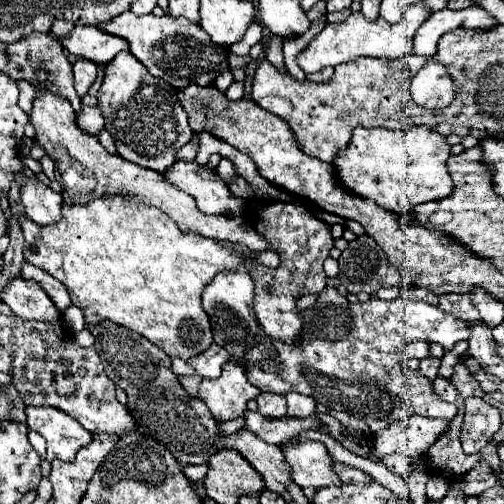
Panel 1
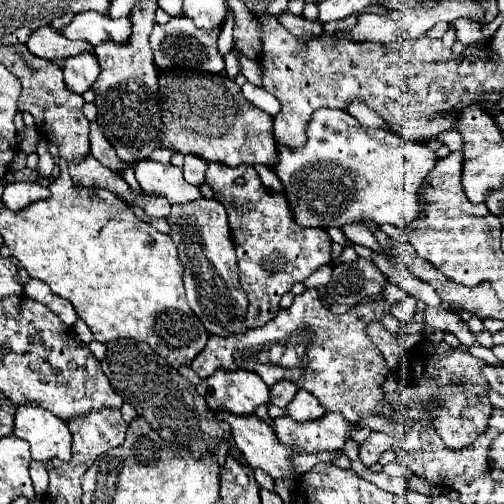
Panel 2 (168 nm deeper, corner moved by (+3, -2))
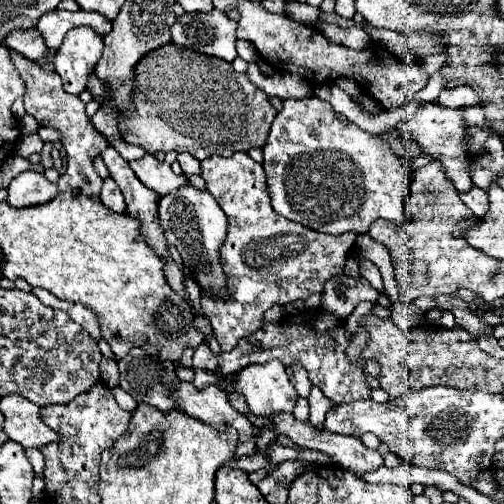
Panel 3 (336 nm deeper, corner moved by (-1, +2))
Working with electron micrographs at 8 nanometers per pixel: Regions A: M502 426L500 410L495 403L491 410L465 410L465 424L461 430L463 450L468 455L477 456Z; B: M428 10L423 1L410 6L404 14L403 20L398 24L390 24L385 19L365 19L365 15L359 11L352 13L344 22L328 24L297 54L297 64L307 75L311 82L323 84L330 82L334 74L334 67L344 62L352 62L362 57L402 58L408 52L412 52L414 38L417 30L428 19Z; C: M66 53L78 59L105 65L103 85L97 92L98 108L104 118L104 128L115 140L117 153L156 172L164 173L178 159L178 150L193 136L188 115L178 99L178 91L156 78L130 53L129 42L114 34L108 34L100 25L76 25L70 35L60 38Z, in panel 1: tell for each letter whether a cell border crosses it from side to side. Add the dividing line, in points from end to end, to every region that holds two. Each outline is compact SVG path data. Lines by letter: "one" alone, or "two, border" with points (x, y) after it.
A: one
B: two, border (333, 67), (323, 67), (316, 72), (306, 74)
C: two, border (129, 53), (127, 51), (120, 52), (105, 65)

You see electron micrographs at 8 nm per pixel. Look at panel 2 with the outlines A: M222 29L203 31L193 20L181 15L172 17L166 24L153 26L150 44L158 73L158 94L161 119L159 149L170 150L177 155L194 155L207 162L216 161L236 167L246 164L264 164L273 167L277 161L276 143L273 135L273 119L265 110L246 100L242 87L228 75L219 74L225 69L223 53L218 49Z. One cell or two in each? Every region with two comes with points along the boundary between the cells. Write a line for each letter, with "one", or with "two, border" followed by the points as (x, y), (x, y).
A: two, border (159, 71), (163, 68), (191, 68), (218, 73)

